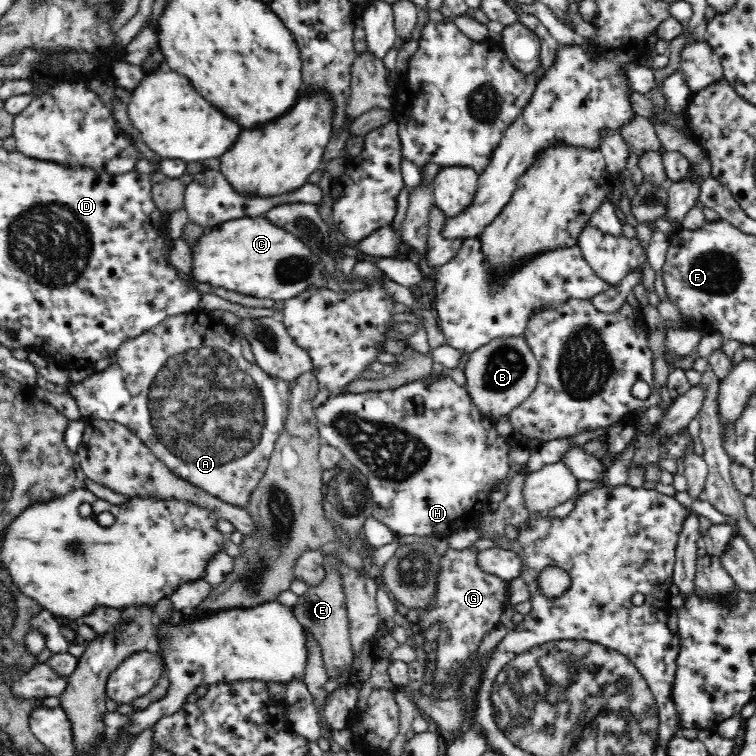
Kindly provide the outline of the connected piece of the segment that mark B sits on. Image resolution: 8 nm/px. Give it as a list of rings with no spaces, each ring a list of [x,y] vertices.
[[[523,335],[494,338],[469,353],[462,370],[466,378],[464,388],[474,407],[482,417],[494,421],[494,424],[503,416],[508,418],[534,392],[539,373],[538,361]]]

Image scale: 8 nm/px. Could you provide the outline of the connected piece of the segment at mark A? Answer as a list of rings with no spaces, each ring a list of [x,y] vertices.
[[[198,311],[189,313],[188,315],[182,314],[182,316],[166,318],[165,322],[154,326],[152,330],[142,334],[142,336],[121,344],[115,354],[115,362],[103,371],[93,371],[92,374],[80,382],[69,380],[66,384],[58,388],[58,390],[70,394],[76,401],[83,419],[90,421],[93,419],[114,421],[128,427],[176,477],[188,481],[188,483],[206,491],[209,495],[218,497],[232,506],[247,510],[251,494],[262,480],[268,468],[276,441],[280,433],[284,430],[286,414],[288,414],[290,386],[282,379],[266,374],[257,363],[251,364],[246,361],[240,350],[242,350],[240,342],[236,339],[233,330],[226,326],[226,324],[223,324],[220,318],[210,318]]]

